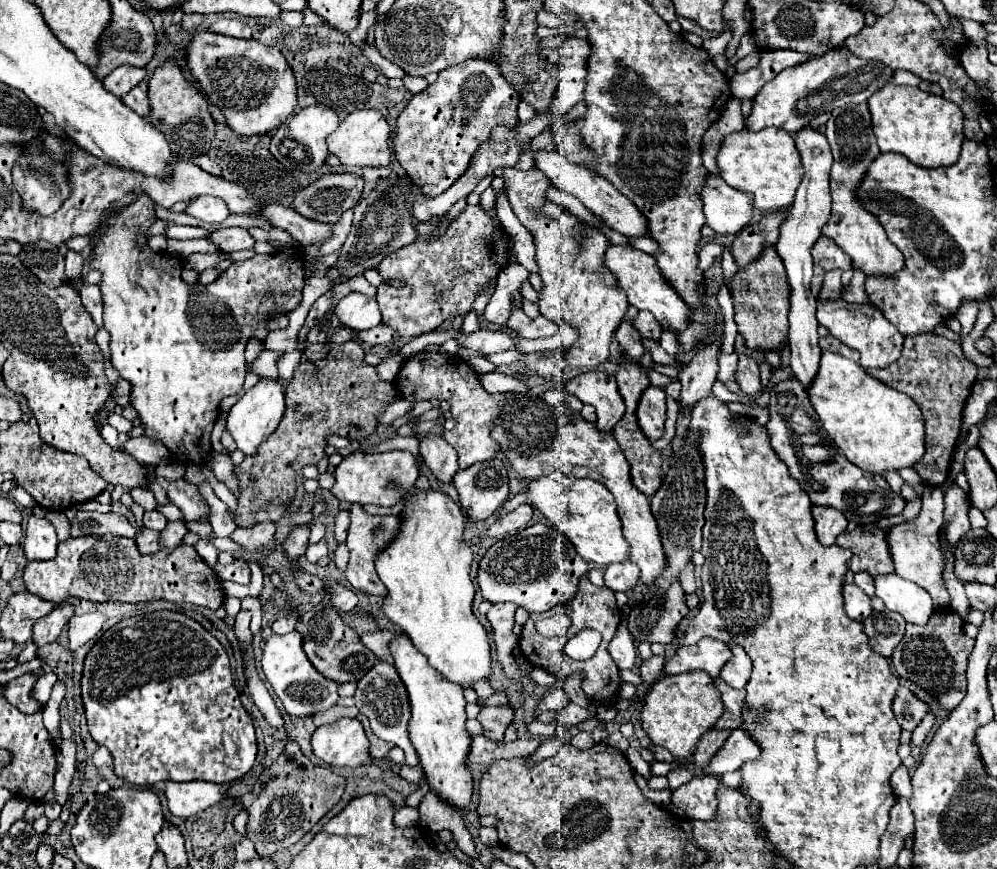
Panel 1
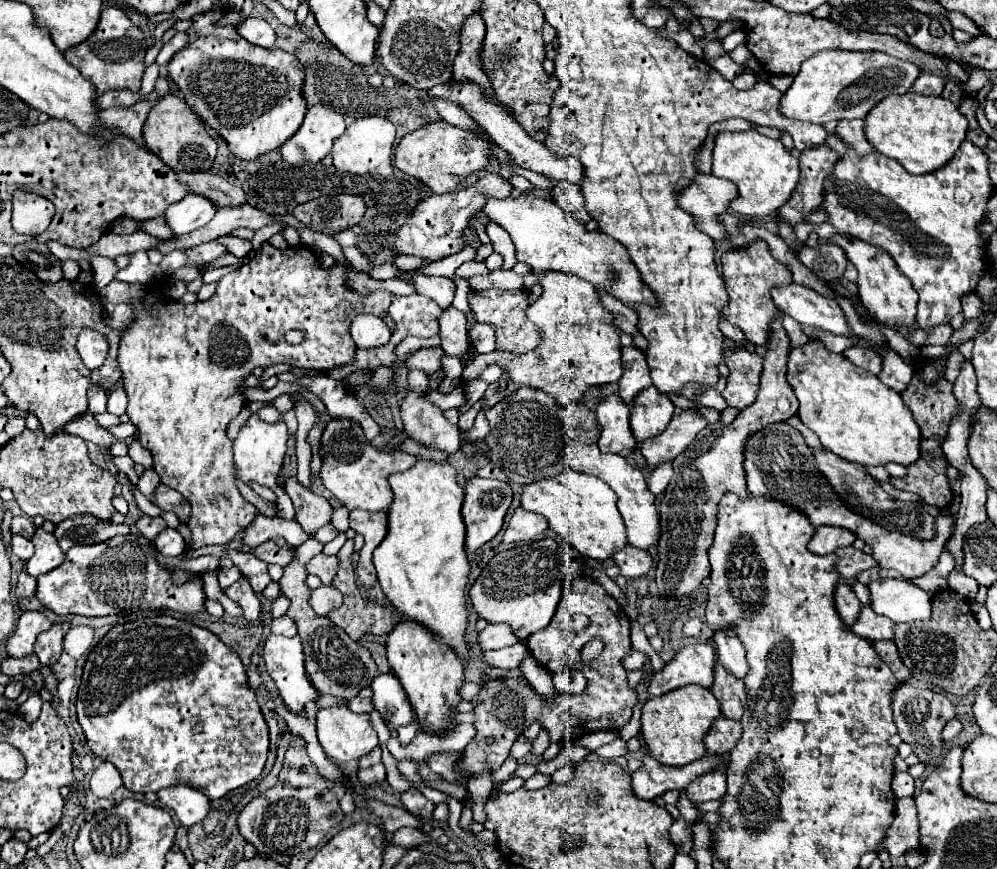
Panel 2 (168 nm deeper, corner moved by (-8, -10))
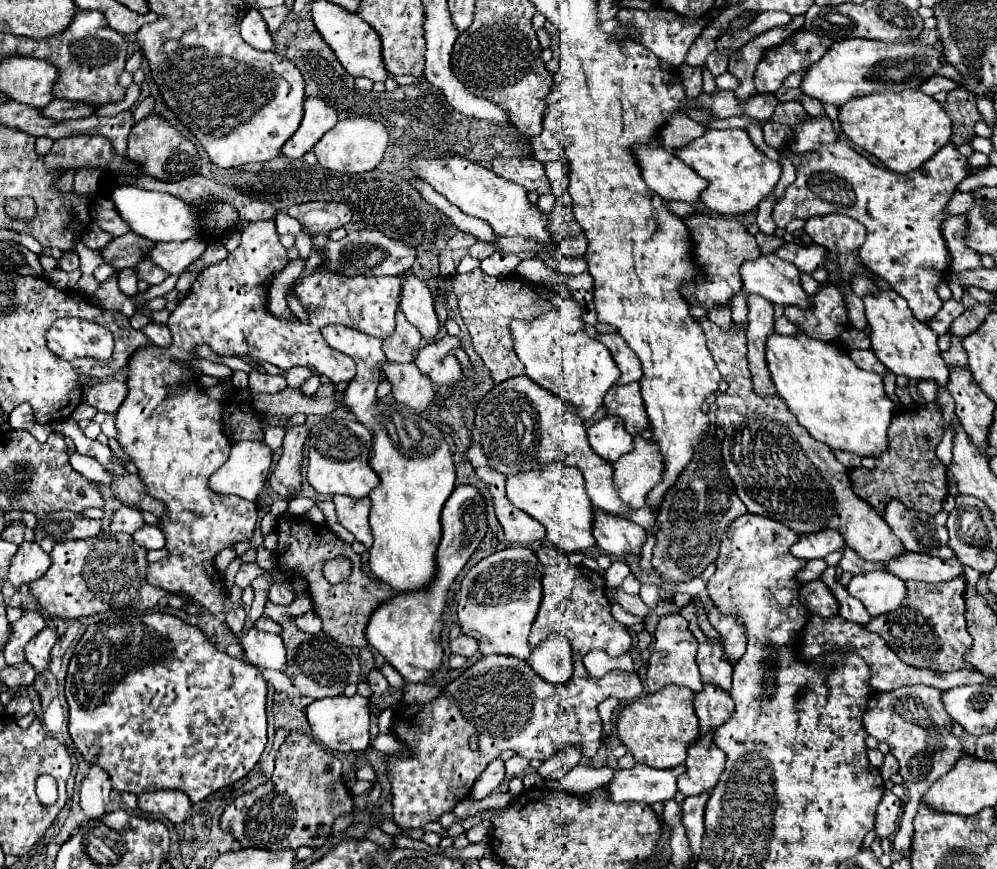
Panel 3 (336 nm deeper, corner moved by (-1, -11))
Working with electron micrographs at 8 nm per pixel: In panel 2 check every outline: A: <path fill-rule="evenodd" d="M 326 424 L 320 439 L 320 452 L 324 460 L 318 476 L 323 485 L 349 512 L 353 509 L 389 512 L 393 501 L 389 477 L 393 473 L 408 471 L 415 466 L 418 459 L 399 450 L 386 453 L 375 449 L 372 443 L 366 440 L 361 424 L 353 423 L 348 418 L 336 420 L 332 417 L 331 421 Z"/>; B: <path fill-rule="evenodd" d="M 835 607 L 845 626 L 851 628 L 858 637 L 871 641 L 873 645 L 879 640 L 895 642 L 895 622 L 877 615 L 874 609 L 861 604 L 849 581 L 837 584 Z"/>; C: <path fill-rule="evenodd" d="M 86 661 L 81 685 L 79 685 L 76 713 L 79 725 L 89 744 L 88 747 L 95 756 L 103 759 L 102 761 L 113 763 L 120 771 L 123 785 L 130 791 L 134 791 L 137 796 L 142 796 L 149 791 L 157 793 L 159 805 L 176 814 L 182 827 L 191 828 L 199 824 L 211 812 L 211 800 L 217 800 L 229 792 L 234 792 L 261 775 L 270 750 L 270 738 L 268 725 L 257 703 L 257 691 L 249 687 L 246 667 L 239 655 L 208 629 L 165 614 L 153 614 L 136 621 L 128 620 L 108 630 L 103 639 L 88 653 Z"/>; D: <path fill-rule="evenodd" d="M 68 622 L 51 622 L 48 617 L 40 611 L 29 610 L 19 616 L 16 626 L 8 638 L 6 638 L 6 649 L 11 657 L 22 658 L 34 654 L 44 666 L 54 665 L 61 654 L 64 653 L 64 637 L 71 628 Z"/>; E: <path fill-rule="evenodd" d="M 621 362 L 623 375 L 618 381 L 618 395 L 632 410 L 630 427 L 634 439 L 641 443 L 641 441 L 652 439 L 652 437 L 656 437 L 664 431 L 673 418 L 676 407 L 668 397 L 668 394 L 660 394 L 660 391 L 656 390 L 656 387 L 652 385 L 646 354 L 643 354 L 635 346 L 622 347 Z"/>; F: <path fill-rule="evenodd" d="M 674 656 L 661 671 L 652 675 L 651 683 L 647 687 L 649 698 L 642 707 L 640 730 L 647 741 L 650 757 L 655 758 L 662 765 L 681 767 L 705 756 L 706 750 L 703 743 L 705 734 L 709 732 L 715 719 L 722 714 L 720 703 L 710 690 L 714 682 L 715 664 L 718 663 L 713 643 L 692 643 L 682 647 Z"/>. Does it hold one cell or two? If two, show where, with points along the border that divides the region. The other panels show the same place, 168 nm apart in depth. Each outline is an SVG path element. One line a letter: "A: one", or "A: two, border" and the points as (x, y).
A: one
B: two, border (865, 605), (859, 610), (858, 617), (851, 627)
C: two, border (157, 793), (162, 788), (182, 783), (196, 788), (210, 800)
D: two, border (53, 624), (36, 637), (33, 646), (34, 653)
E: two, border (651, 385), (644, 388), (633, 399), (634, 402), (631, 409)
F: two, border (709, 689), (691, 683), (678, 686), (668, 692), (648, 699)

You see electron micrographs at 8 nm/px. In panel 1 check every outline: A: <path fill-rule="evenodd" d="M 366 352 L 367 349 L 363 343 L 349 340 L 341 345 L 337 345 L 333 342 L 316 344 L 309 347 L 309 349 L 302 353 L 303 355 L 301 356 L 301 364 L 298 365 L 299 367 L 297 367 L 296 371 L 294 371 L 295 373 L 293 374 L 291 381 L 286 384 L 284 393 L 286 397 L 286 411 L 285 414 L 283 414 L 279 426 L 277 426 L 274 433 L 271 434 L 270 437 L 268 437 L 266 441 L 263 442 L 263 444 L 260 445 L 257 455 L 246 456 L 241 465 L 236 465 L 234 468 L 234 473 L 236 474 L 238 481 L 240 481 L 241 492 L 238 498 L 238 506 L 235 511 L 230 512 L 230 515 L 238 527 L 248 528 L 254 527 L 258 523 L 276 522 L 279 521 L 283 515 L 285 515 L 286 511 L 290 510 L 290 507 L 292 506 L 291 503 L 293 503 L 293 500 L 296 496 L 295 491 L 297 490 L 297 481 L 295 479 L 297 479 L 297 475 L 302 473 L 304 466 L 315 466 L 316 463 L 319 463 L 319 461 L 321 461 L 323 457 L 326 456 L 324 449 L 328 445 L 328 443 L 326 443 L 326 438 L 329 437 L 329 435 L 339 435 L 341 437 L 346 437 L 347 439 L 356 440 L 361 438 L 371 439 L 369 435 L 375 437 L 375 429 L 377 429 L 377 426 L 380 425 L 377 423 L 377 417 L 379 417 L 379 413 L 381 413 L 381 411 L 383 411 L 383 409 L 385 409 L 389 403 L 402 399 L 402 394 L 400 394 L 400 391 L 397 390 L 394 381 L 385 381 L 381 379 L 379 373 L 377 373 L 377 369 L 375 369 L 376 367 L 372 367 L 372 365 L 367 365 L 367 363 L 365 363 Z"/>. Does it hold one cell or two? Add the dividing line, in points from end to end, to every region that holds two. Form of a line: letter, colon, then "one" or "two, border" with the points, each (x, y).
A: one

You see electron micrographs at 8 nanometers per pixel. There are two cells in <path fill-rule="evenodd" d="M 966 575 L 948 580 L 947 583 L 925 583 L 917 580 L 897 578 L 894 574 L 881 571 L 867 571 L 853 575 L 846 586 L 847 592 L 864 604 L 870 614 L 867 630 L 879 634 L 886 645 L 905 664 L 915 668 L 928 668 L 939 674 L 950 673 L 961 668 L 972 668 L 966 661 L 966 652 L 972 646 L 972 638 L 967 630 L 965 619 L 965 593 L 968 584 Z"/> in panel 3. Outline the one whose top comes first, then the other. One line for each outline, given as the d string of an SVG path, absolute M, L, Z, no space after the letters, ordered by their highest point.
M884 570L853 575L846 590L864 604L870 617L896 611L907 597L905 581Z
M964 574L947 583L905 580L907 597L903 604L896 611L871 617L867 630L879 634L898 658L915 668L928 668L939 674L972 668L965 657L972 646L965 619L964 592L969 587L966 580Z

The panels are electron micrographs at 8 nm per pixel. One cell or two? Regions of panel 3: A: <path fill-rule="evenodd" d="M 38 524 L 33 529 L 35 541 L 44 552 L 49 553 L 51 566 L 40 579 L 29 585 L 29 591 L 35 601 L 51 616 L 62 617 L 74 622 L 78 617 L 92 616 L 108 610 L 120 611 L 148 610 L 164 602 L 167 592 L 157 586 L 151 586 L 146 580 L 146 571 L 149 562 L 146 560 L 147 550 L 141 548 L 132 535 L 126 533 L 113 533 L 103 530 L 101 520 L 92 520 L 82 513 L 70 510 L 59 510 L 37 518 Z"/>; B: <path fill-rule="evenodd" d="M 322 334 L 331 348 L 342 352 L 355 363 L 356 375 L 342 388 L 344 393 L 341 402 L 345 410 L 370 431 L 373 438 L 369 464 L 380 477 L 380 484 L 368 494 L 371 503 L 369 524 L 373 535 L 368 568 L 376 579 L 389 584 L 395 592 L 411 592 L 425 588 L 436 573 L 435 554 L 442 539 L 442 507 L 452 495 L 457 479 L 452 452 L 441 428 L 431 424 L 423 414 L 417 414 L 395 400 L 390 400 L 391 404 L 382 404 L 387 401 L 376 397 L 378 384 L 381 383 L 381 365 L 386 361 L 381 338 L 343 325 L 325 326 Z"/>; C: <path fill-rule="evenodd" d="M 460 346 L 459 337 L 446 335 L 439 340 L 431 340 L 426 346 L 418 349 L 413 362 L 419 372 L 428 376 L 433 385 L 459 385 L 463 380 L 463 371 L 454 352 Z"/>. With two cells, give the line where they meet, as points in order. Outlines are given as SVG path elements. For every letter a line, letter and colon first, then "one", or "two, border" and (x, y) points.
A: two, border (103, 530), (89, 537), (60, 541), (48, 552)
B: one
C: one

